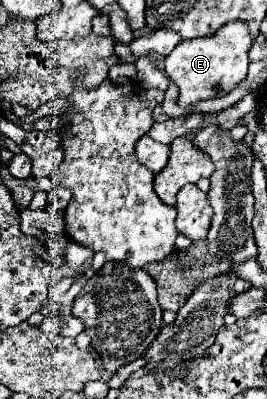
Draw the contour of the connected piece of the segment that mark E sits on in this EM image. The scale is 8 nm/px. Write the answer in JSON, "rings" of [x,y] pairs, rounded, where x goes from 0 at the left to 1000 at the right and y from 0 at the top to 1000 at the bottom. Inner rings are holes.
{"rings":[[[865,50],[835,70],[820,70],[805,85],[760,90],[760,95],[715,95],[678,100],[648,130],[618,145],[618,190],[648,201],[670,216],[670,266],[708,266],[745,251],[820,246],[858,236],[918,190],[933,165],[933,115],[940,115],[940,85],[925,75],[925,60]]]}

